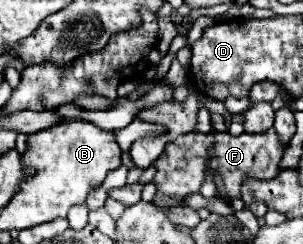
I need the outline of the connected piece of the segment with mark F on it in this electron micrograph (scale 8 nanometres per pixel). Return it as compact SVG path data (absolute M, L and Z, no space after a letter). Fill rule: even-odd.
M270 128L268 132L250 134L244 132L240 136L230 136L228 132L210 132L210 134L182 134L176 140L166 144L164 154L154 162L156 176L156 196L152 200L154 206L166 212L166 216L180 226L194 228L200 222L200 216L190 216L192 208L186 206L186 198L200 192L204 184L206 172L220 174L224 180L224 190L216 188L216 196L224 196L226 200L240 198L240 186L254 178L254 180L270 180L278 174L278 164L282 160L284 148L278 142L276 132Z

